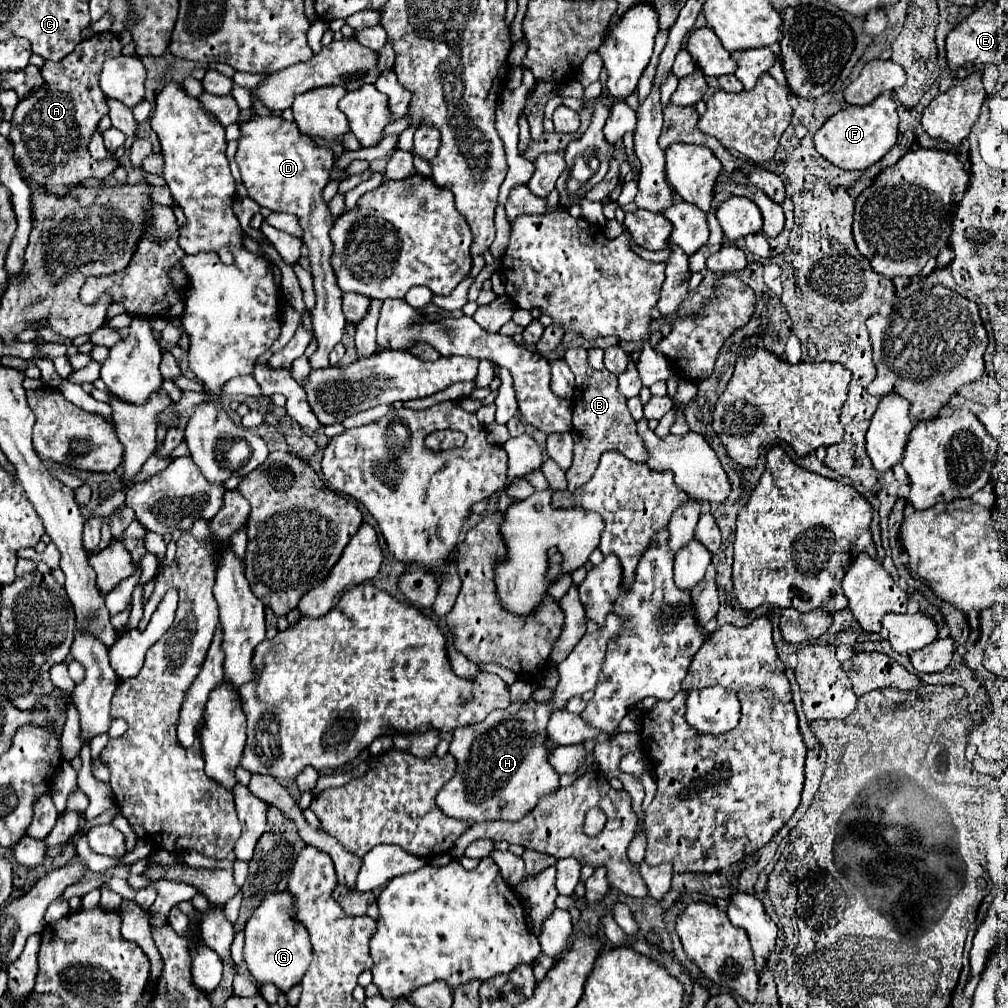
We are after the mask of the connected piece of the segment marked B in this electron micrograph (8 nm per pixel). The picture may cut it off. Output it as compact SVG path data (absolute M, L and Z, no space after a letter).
M567 348L565 362L569 364L571 372L577 378L575 394L573 394L573 440L575 440L575 460L573 466L567 470L569 490L581 488L593 476L599 458L607 450L617 450L629 460L645 462L645 448L641 446L641 438L635 432L635 420L627 410L627 400L617 392L617 376L609 374L609 370L593 370L587 362L585 348Z

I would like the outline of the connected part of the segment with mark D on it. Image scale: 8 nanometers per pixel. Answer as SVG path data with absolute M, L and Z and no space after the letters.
M253 114L251 120L241 122L241 136L235 162L241 170L241 178L249 198L253 198L263 208L271 208L275 212L291 212L301 218L303 242L309 246L309 262L317 294L317 306L311 312L313 332L317 336L317 352L309 358L309 364L313 370L323 370L329 366L329 352L335 344L341 342L345 332L345 316L341 312L341 290L337 286L333 268L329 266L329 226L333 224L333 218L321 198L321 190L329 182L329 172L333 168L335 154L331 148L323 148L305 134L301 134L295 122L287 122L281 116Z

